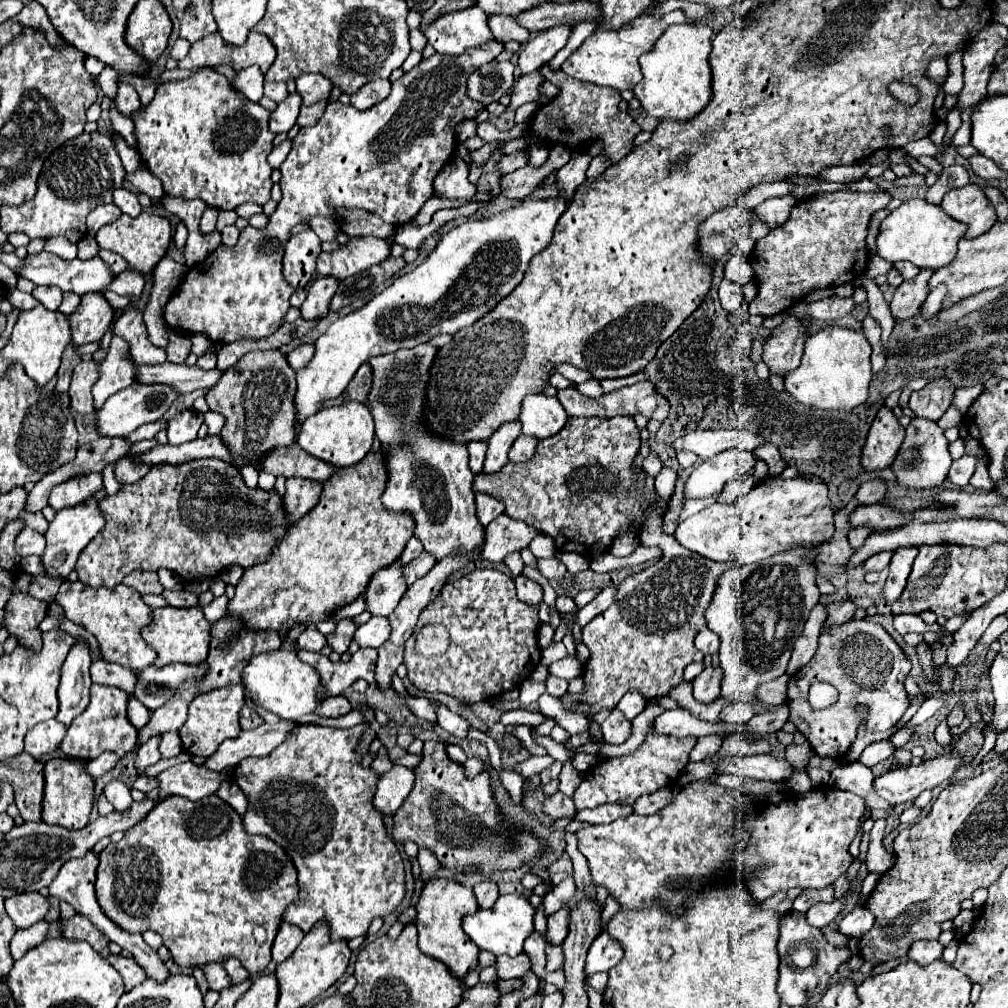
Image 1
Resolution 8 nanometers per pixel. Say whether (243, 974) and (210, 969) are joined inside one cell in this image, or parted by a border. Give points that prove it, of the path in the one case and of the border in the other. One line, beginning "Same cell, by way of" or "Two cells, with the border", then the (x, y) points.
Two cells, with the border (221, 962), (224, 969), (232, 979), (234, 985)

